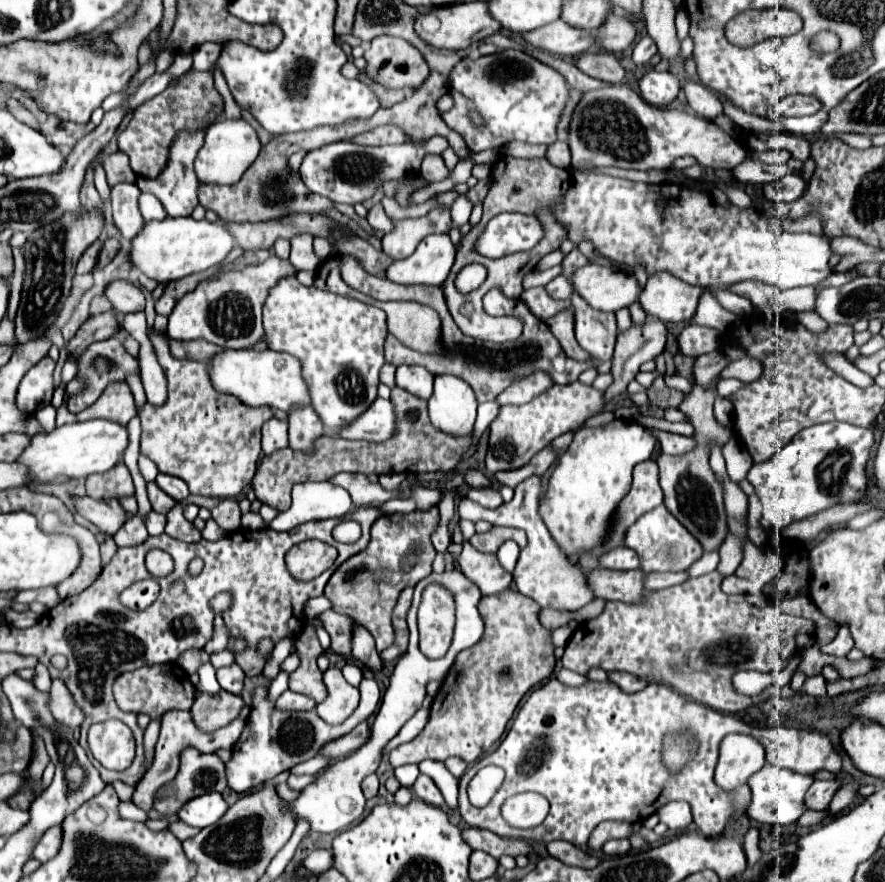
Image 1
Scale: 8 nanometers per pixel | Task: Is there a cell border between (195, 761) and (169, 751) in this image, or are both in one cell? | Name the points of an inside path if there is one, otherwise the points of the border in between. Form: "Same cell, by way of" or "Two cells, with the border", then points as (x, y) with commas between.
Two cells, with the border (172, 782), (172, 780), (174, 780), (179, 770), (180, 756), (186, 748), (192, 747), (196, 748), (196, 750), (199, 750), (203, 753), (214, 753)

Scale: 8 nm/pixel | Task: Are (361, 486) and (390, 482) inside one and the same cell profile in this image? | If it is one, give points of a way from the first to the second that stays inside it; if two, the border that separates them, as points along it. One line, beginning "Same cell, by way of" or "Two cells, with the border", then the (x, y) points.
Two cells, with the border (378, 483), (381, 484), (381, 486), (385, 488), (385, 490), (387, 490), (388, 492), (392, 492), (399, 489)

